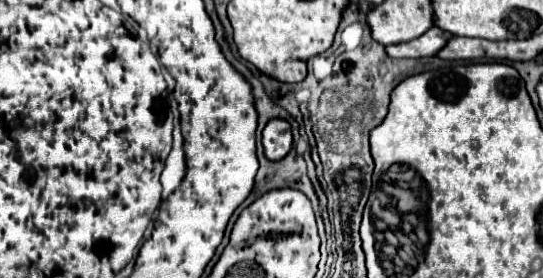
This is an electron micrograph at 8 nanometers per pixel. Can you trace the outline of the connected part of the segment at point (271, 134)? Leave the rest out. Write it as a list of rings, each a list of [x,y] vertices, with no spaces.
[[[270,119],[262,131],[262,145],[268,159],[272,161],[282,159],[292,147],[290,123],[284,119]]]

